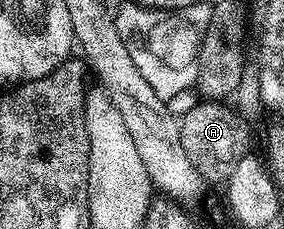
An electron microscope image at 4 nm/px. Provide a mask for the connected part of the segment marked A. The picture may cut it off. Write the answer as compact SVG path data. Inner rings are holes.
M205 99L199 102L199 105L192 106L186 114L181 114L180 143L184 143L184 151L188 154L188 159L192 159L192 167L200 171L207 183L225 183L230 180L232 171L236 171L236 163L240 163L240 159L247 156L248 127L229 104Z

